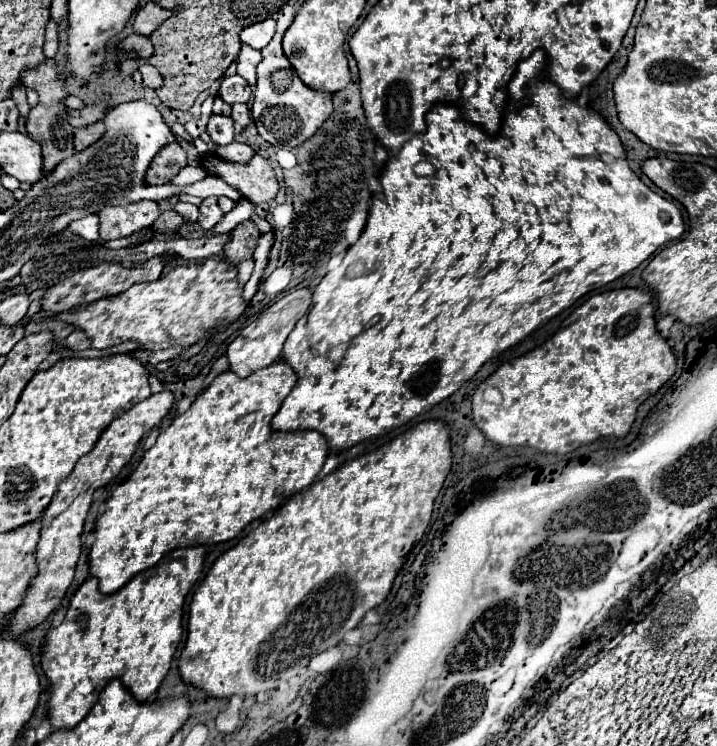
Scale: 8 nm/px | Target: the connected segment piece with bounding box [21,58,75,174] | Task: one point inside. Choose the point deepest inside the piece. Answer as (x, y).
(47, 123)

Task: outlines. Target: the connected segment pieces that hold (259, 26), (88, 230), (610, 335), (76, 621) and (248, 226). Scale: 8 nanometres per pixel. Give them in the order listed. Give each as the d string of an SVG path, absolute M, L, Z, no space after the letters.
M267 18L267 20L261 20L257 24L251 24L251 26L243 28L241 42L249 44L255 50L261 50L271 42L273 34L275 34L275 20Z
M95 214L83 216L83 218L75 220L75 222L71 222L67 228L69 228L73 234L83 236L83 238L89 240L89 242L95 242L95 240L99 238L99 234L97 234L97 230L99 230L99 218L97 218Z
M621 288L593 294L577 306L567 324L539 348L501 364L473 394L475 426L499 446L533 446L545 453L567 454L601 436L625 436L645 396L655 394L673 374L677 360L655 328L653 300L645 290Z
M203 546L175 548L167 556L163 556L159 564L137 574L121 590L113 594L99 592L95 576L91 576L87 582L79 586L79 590L69 602L63 622L49 632L49 640L45 640L45 648L43 648L43 668L51 682L49 716L51 716L51 726L55 730L73 728L75 724L79 724L95 704L101 688L105 688L109 678L119 678L131 690L131 694L141 702L147 700L151 694L155 694L161 680L169 672L169 664L181 642L183 604L189 590L195 586L195 582L201 576L203 558L205 558Z
M251 220L239 224L233 232L231 232L231 240L225 244L223 248L223 256L225 262L231 266L237 266L241 260L253 258L253 252L257 248L257 240L259 240L259 230L255 228L255 224Z

